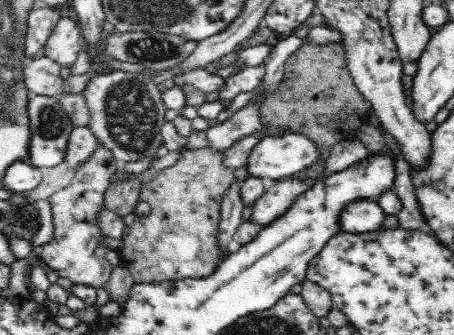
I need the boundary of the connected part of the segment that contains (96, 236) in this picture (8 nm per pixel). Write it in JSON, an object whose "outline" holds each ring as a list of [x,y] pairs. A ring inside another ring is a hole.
{"outline":[[[97,145],[94,155],[75,170],[71,184],[48,199],[52,216],[52,239],[40,246],[42,262],[74,286],[92,287],[96,290],[108,285],[113,266],[106,255],[111,251],[106,236],[100,230],[100,216],[105,209],[106,189],[111,186],[112,175],[117,171],[117,160],[110,151]]]}

